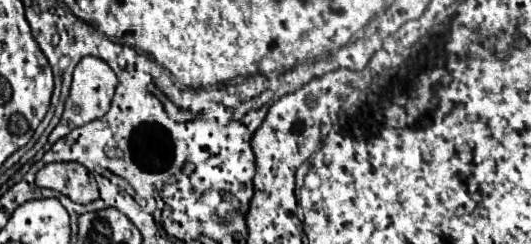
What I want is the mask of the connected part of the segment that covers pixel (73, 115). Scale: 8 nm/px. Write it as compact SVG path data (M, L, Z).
M83 57L75 71L73 71L73 83L71 83L71 93L69 99L65 103L65 111L63 117L59 121L59 125L53 129L53 133L49 135L49 145L57 143L61 137L65 137L67 133L71 133L75 127L81 127L93 119L103 117L109 107L111 107L111 99L117 87L117 75L113 73L113 69L99 57Z

